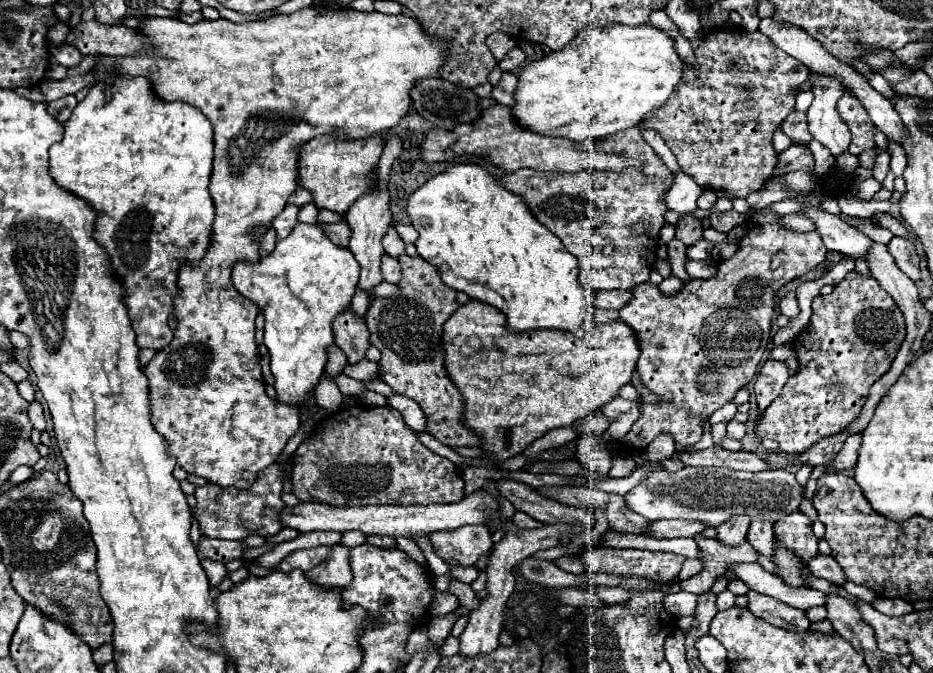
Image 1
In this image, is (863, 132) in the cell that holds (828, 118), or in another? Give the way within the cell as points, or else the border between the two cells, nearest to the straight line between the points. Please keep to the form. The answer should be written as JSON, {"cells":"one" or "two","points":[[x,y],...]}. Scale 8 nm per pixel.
{"cells":"two","points":[[848,151],[852,134],[847,124],[841,120],[836,105],[839,98],[842,98],[843,94],[849,91]]}

